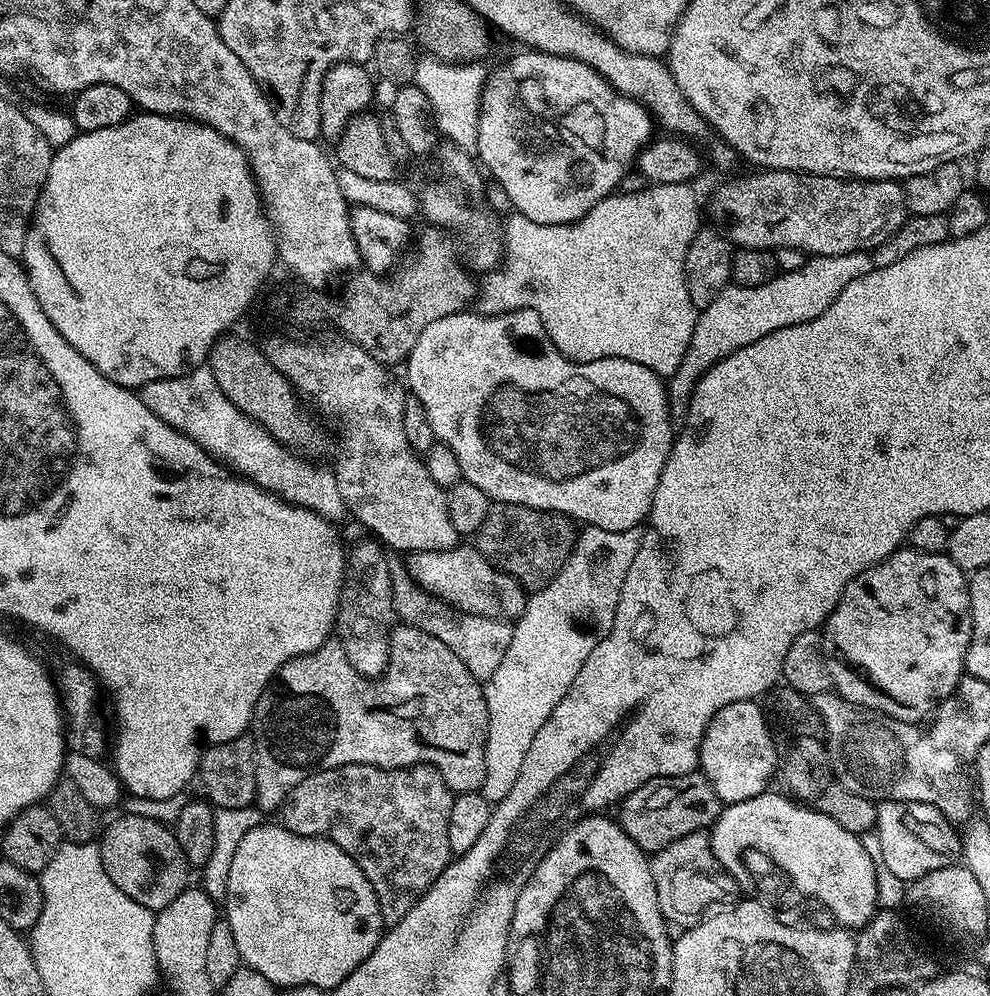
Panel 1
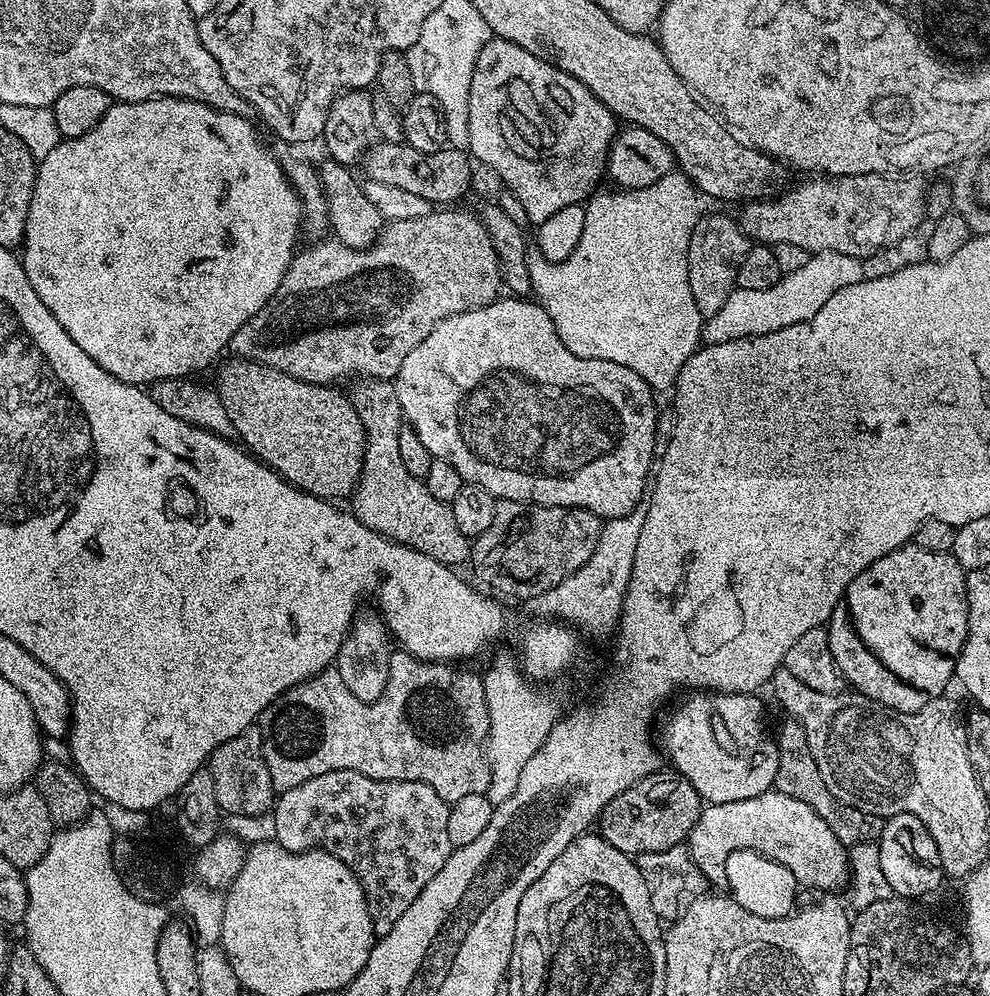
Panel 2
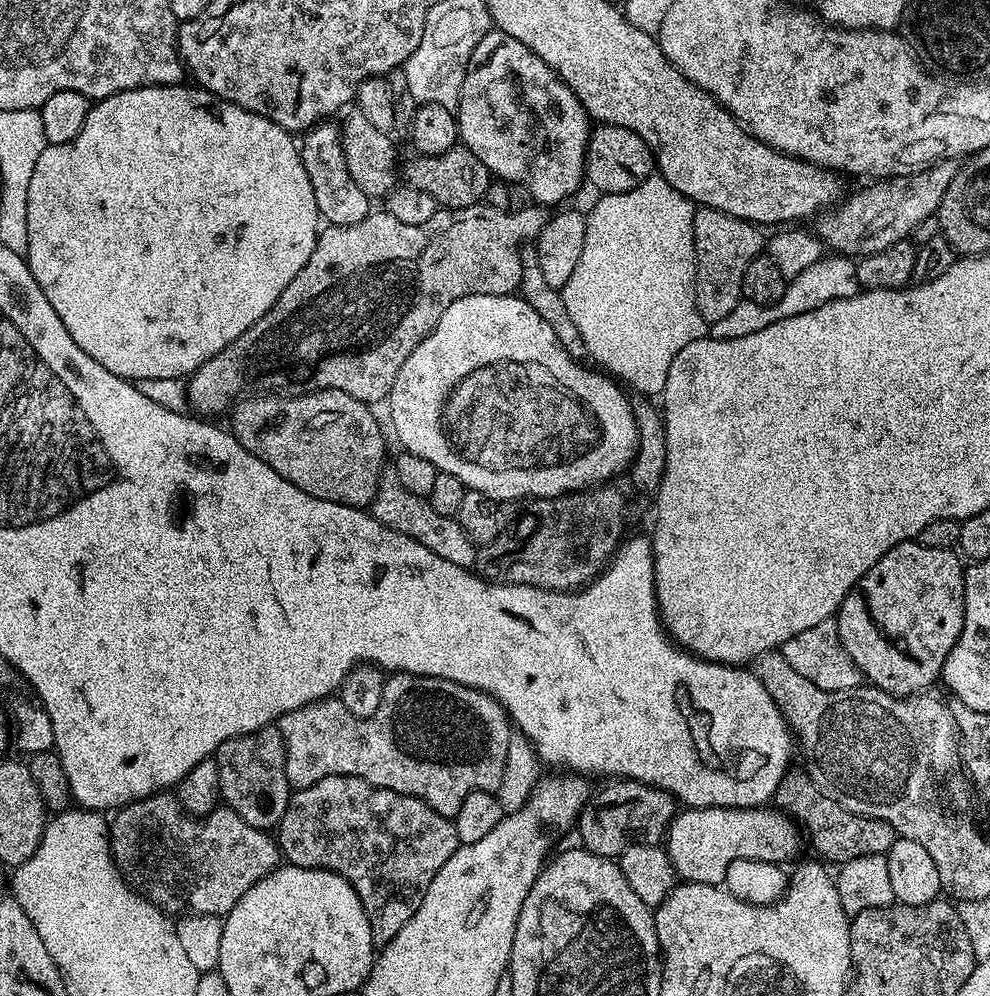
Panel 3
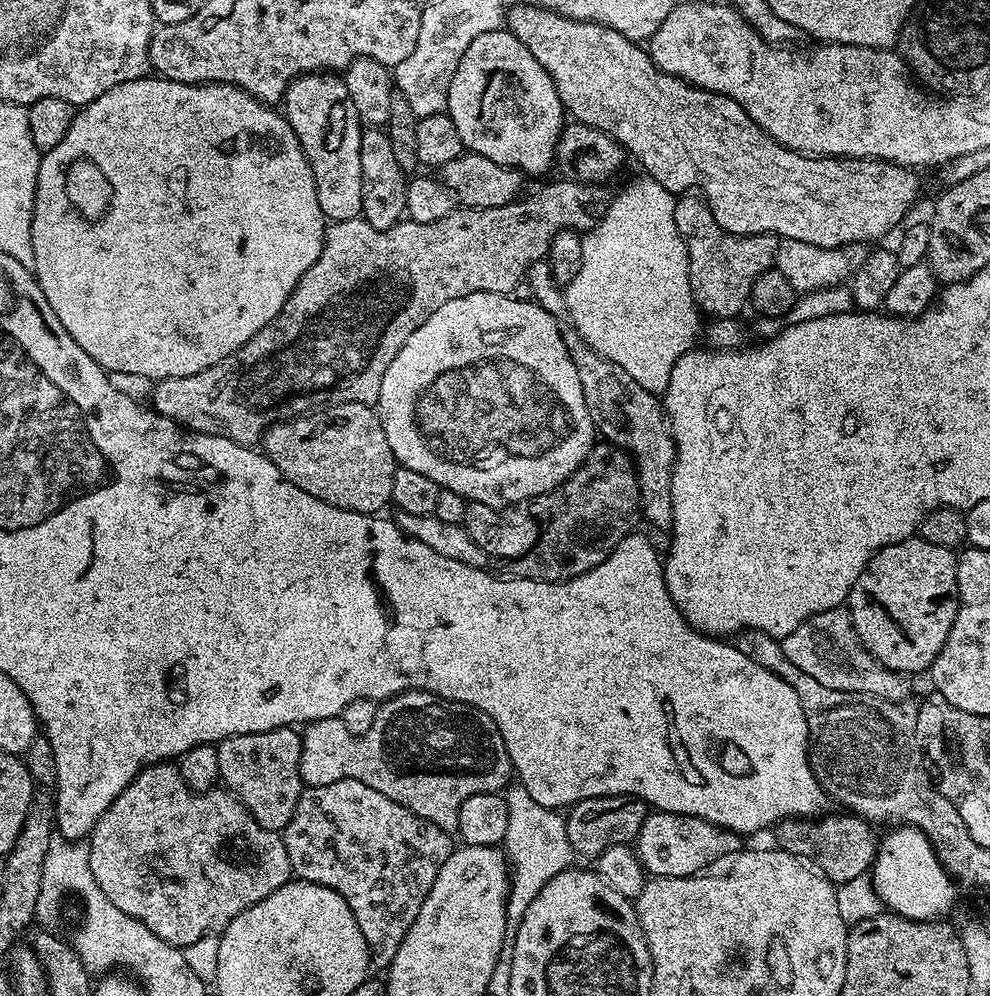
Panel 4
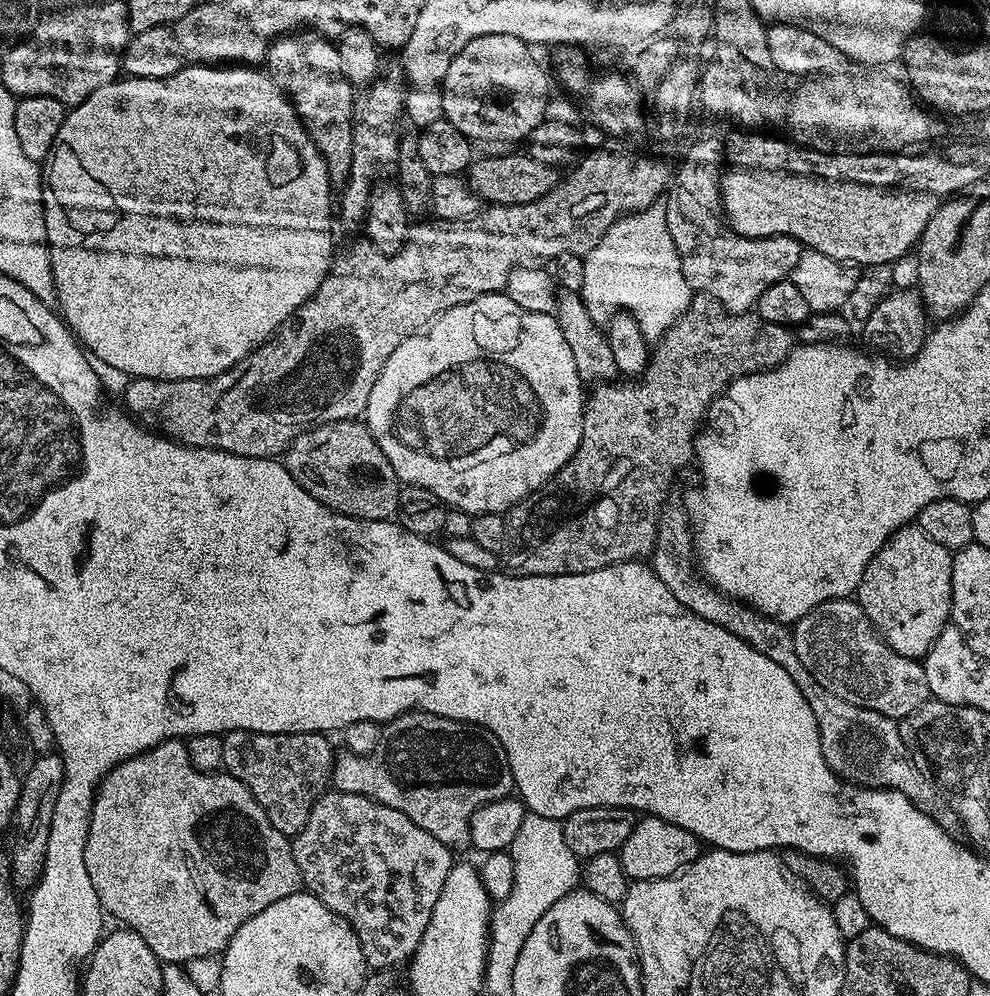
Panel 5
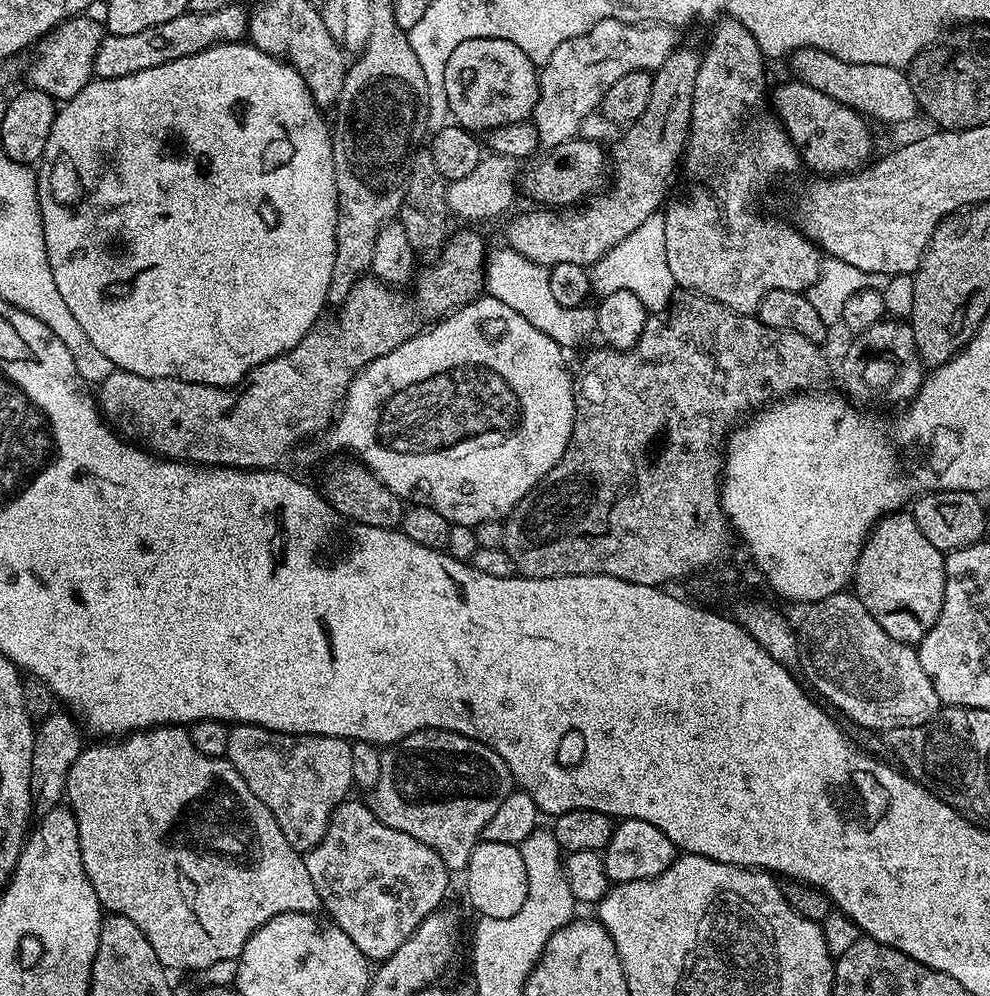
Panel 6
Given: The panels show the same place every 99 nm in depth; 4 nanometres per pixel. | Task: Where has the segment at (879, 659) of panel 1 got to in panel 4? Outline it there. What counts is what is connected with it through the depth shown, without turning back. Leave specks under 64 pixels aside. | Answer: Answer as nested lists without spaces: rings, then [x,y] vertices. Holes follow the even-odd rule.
[[[913,538],[876,552],[864,568],[868,588],[872,588],[888,608],[892,608],[892,616],[896,616],[896,620],[916,636],[916,644],[924,644],[924,652],[928,652],[928,656],[937,656],[942,650],[960,605],[957,559],[957,553],[951,548]]]

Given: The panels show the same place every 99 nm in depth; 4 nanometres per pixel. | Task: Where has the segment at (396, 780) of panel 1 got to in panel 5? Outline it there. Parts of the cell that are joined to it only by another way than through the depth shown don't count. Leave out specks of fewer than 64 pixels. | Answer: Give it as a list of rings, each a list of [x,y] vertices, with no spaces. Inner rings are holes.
[[[325,790],[314,802],[314,806],[310,810],[310,818],[306,818],[306,826],[302,826],[298,835],[291,837],[291,842],[294,862],[298,862],[303,887],[313,896],[319,898],[327,908],[334,910],[334,914],[338,914],[352,927],[354,934],[358,934],[358,942],[362,946],[362,954],[366,958],[369,969],[384,970],[380,968],[392,968],[395,964],[400,963],[403,965],[415,954],[418,942],[422,942],[422,934],[426,932],[426,926],[430,922],[434,902],[438,902],[438,894],[442,894],[442,886],[446,886],[446,878],[454,863],[453,849],[438,842],[438,838],[434,838],[434,834],[426,834],[426,830],[422,830],[422,826],[417,826],[415,822],[410,822],[410,818],[406,818],[406,814],[402,814],[398,810],[390,810],[390,806],[382,806],[362,794],[350,794],[335,790]]]

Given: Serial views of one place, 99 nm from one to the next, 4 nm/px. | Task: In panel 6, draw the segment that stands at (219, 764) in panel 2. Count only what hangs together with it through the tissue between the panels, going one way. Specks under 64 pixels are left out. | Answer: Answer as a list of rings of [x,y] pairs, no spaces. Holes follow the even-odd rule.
[[[238,724],[228,733],[226,758],[254,790],[254,798],[274,814],[286,842],[303,854],[322,842],[334,810],[353,791],[351,749],[349,741],[337,736],[295,736],[257,724]]]

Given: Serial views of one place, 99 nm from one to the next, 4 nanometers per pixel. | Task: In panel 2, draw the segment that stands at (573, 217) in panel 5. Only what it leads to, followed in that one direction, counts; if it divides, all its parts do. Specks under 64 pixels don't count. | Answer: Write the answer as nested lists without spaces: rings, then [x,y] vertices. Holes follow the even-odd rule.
[[[444,206],[439,210],[428,212],[422,218],[406,218],[385,223],[379,236],[369,248],[351,248],[343,244],[341,240],[327,239],[321,244],[314,245],[313,248],[306,249],[305,252],[300,250],[293,255],[292,265],[286,270],[278,290],[274,290],[270,302],[266,302],[266,306],[262,306],[262,310],[258,310],[258,314],[254,314],[254,318],[250,318],[250,322],[242,325],[232,336],[230,352],[233,357],[265,364],[266,367],[284,371],[306,383],[332,386],[337,383],[335,380],[349,379],[348,381],[351,381],[353,378],[392,380],[398,374],[402,362],[406,362],[406,354],[410,354],[410,350],[414,350],[414,346],[418,346],[418,342],[422,342],[422,338],[426,338],[426,334],[430,334],[430,330],[434,330],[438,322],[454,314],[462,314],[466,310],[492,304],[502,292],[500,259],[490,242],[490,234],[486,230],[483,219],[477,213],[475,216],[472,212],[463,212],[460,206]]]

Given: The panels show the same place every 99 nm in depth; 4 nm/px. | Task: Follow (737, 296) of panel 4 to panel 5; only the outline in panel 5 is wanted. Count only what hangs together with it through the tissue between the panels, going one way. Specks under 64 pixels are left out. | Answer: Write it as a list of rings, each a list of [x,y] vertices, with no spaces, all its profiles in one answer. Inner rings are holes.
[[[704,136],[701,140],[696,140],[688,148],[688,153],[684,156],[684,161],[680,165],[675,165],[671,181],[668,185],[666,199],[663,201],[666,210],[666,226],[670,228],[670,238],[674,240],[674,246],[678,250],[678,258],[682,266],[682,274],[686,278],[686,282],[692,287],[693,293],[709,296],[714,298],[722,305],[727,312],[750,312],[753,311],[758,302],[758,294],[762,294],[762,290],[766,290],[766,286],[770,286],[779,280],[787,280],[792,275],[795,263],[798,262],[802,246],[789,236],[763,236],[762,238],[750,238],[749,236],[740,236],[733,228],[729,228],[727,220],[724,218],[724,207],[722,206],[722,198],[720,197],[720,177],[722,175],[722,167],[726,160],[726,152],[720,148],[720,140],[716,136]]]

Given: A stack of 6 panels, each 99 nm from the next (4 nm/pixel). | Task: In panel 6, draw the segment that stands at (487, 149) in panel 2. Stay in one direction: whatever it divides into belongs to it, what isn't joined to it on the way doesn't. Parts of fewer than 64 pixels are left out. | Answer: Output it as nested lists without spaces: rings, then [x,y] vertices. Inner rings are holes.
[[[470,38],[457,44],[446,62],[443,99],[448,102],[451,119],[473,134],[487,133],[490,128],[528,120],[532,115],[540,78],[537,65],[502,38]]]

